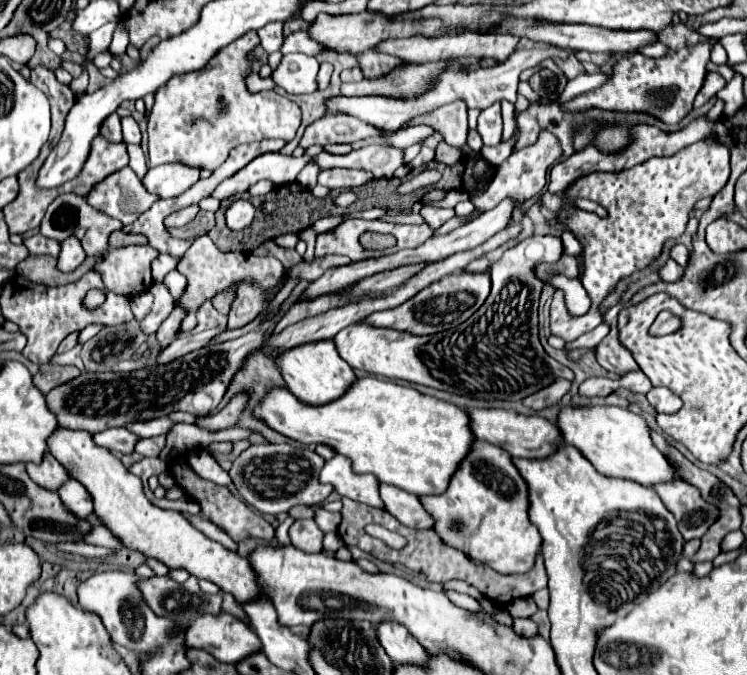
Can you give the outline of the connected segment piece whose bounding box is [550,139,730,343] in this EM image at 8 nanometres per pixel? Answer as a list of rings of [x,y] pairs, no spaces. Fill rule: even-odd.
[[[704,139],[700,143],[694,143],[686,149],[682,149],[680,153],[676,153],[672,157],[652,157],[650,161],[644,161],[632,169],[624,169],[624,171],[616,171],[616,173],[596,171],[596,173],[590,173],[588,177],[576,179],[562,195],[562,209],[558,211],[558,221],[562,225],[566,225],[574,233],[574,237],[582,243],[584,265],[586,265],[584,289],[588,291],[592,305],[590,305],[586,315],[574,317],[568,313],[568,307],[564,301],[564,291],[558,289],[552,297],[552,309],[550,309],[552,333],[562,337],[566,343],[570,343],[570,341],[578,339],[582,333],[588,333],[594,327],[598,327],[604,321],[602,313],[600,313],[602,299],[606,299],[616,289],[620,279],[630,277],[634,271],[652,265],[652,261],[656,261],[660,257],[664,243],[668,239],[676,239],[684,233],[694,205],[704,197],[714,197],[726,185],[728,177],[730,177],[730,151],[728,151],[728,147],[714,141],[714,139]],[[578,199],[590,199],[590,201],[600,203],[608,211],[608,217],[600,219],[594,213],[582,211],[576,205]]]

